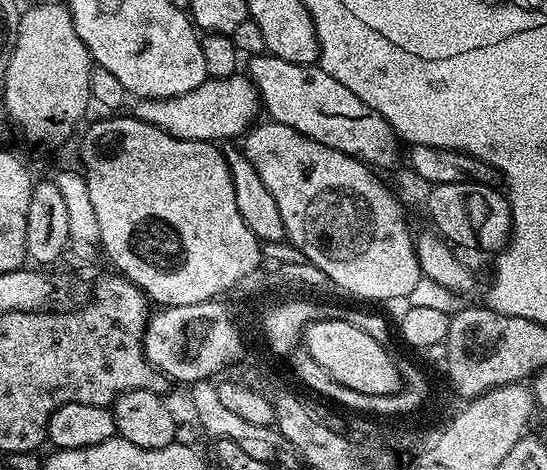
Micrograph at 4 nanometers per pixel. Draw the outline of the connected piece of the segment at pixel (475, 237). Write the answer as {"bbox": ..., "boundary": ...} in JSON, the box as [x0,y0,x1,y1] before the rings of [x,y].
{"bbox":[426,183,514,253],"boundary":[[[436,183],[426,195],[426,211],[430,214],[433,230],[437,231],[447,243],[466,251],[491,251],[497,253],[510,241],[510,229],[514,219],[510,216],[510,205],[505,194],[502,195],[490,183]]]}

